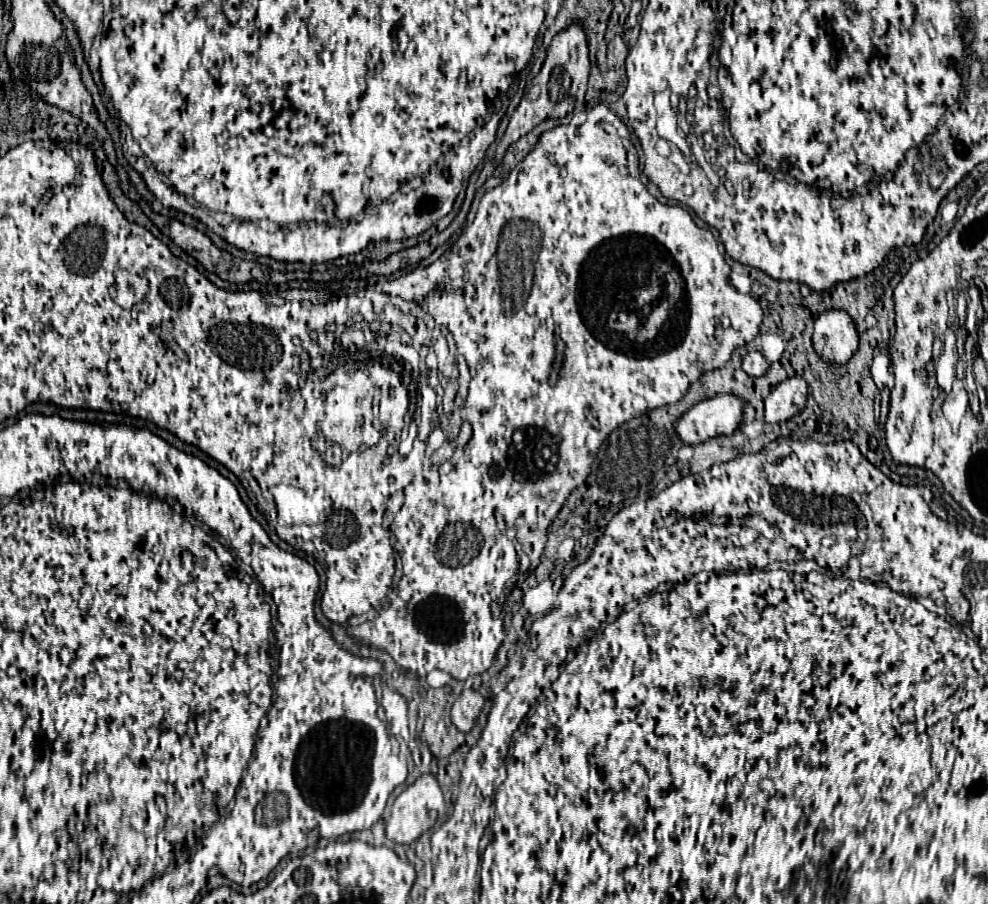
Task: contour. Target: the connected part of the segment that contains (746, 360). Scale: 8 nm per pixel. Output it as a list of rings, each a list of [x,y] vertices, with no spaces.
[[[748,351],[742,357],[742,369],[752,377],[760,377],[768,371],[768,363],[760,351]]]

